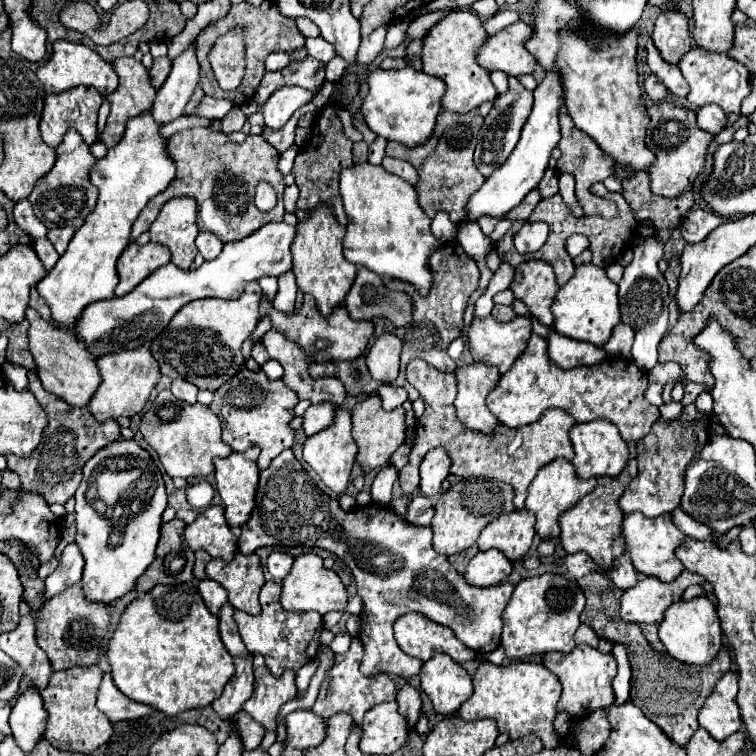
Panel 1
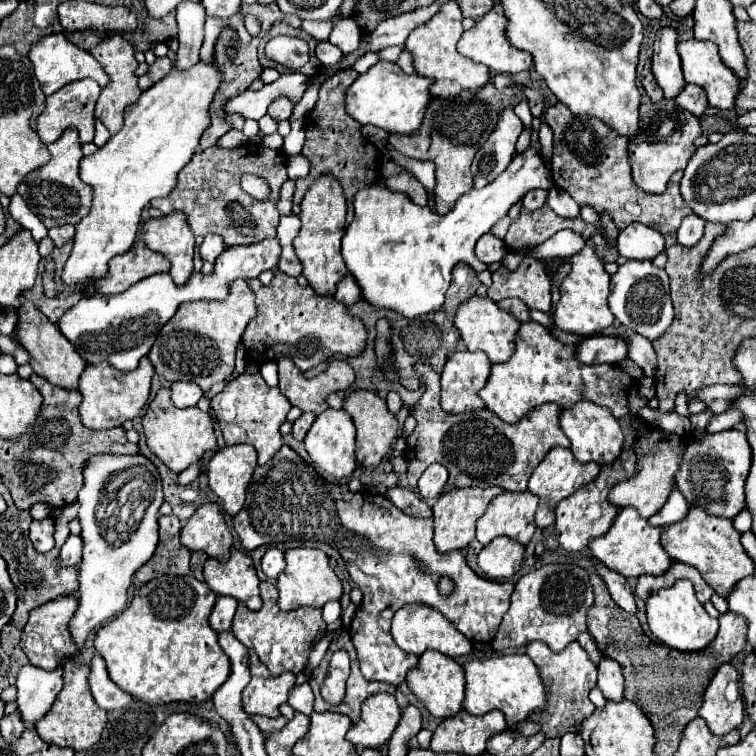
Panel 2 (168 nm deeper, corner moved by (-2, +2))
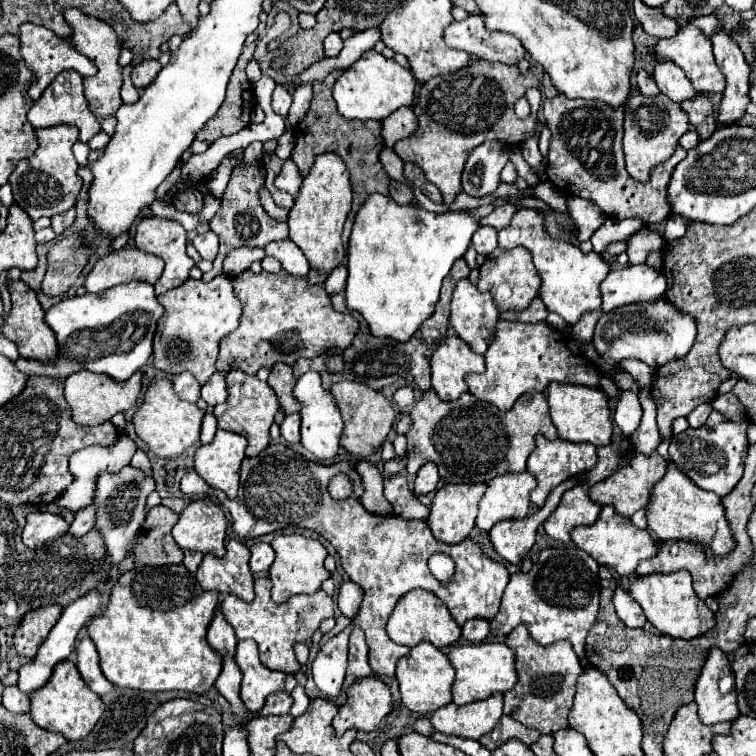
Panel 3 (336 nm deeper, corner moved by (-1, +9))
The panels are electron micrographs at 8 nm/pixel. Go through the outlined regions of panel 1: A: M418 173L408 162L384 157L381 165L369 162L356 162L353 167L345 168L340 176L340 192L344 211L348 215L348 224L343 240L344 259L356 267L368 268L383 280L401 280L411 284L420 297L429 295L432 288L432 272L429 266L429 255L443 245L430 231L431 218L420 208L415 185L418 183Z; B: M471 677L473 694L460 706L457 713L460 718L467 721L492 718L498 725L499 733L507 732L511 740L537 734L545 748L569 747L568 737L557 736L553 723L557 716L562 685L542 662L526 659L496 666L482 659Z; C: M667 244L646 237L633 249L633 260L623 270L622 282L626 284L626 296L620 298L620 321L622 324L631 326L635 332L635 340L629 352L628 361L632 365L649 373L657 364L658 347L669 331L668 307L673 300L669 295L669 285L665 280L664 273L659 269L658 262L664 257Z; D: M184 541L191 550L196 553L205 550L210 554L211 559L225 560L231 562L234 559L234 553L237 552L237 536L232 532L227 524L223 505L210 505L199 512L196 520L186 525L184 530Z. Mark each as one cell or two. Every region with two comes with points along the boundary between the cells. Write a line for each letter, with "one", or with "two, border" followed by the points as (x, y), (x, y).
A: two, border (380, 165), (388, 172), (405, 179), (414, 186)
B: one
C: one
D: one

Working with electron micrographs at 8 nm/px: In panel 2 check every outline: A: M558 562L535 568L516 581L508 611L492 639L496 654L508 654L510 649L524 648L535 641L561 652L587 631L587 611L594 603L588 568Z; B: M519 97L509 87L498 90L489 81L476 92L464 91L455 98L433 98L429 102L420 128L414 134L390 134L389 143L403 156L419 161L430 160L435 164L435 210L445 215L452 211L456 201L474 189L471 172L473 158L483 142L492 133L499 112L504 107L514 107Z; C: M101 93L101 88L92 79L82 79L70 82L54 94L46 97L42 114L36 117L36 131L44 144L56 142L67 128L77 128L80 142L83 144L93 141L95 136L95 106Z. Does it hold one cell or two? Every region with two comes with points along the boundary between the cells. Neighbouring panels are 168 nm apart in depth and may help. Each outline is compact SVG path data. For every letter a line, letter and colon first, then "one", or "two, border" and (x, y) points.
A: one
B: one
C: one

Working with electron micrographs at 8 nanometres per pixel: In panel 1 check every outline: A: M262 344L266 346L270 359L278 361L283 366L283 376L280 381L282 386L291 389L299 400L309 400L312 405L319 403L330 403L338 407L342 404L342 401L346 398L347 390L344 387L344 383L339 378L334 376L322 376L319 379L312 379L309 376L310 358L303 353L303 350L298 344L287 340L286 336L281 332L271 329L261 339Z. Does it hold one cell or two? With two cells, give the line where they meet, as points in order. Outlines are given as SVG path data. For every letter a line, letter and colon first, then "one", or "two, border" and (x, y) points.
A: one

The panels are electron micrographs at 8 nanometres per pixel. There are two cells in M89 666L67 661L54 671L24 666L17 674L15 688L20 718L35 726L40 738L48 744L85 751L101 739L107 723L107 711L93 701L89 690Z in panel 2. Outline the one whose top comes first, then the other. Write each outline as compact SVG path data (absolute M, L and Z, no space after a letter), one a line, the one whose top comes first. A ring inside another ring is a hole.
M67 661L61 665L63 688L58 693L56 701L44 718L35 724L40 738L48 744L73 748L75 751L85 751L101 739L102 731L107 723L107 711L93 701L89 690L89 666L78 662Z
M32 665L24 666L17 674L15 688L20 718L25 725L35 726L44 718L63 688L63 670L41 670Z

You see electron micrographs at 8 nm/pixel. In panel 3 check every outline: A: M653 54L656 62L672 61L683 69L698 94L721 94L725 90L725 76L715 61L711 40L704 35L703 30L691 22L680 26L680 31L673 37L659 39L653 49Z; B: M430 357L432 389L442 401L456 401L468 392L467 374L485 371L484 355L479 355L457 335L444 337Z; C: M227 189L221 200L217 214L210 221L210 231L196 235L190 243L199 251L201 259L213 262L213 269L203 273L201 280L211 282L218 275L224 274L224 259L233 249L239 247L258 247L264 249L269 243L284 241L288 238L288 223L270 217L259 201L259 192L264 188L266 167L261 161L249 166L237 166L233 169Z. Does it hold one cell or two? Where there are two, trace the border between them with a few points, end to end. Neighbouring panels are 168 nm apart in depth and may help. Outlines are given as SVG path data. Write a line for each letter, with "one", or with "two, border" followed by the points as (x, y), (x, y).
A: one
B: one
C: two, border (210, 231), (217, 236), (217, 253), (213, 261)

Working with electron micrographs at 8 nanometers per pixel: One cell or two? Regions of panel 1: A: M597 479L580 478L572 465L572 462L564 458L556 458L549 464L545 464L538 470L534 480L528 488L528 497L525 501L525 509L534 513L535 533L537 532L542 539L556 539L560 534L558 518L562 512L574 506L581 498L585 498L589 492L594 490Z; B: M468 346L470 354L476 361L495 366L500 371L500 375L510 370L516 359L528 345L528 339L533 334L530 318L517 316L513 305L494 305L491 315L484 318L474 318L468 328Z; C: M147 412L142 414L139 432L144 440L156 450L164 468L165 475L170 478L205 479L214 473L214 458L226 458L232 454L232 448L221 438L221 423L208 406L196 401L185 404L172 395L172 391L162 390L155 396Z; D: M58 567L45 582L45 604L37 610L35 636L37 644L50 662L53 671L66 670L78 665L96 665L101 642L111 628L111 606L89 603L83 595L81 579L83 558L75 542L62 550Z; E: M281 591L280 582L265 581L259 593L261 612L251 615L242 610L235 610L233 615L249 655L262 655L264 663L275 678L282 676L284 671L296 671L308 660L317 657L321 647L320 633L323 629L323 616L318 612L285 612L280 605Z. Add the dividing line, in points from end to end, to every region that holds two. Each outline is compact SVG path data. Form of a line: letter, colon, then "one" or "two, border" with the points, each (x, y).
A: one
B: two, border (491, 315), (500, 321), (508, 321), (517, 317)
C: one
D: two, border (79, 583), (65, 587), (45, 601)
E: one

